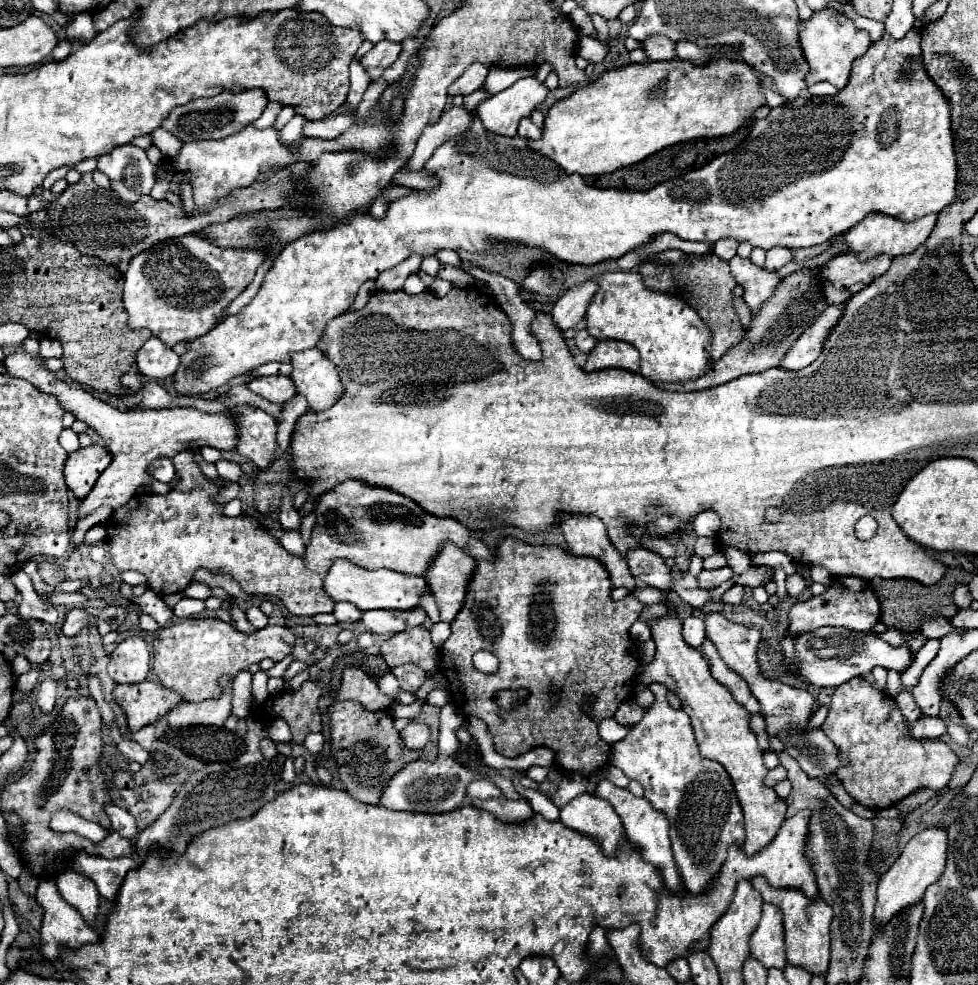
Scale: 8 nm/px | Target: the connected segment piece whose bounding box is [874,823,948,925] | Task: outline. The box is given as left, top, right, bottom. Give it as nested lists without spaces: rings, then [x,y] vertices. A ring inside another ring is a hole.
[[[938,823],[936,827],[922,829],[918,835],[914,835],[906,843],[904,851],[894,861],[894,865],[880,877],[878,901],[876,901],[876,909],[874,909],[874,923],[884,925],[894,915],[898,915],[902,909],[920,901],[924,897],[926,887],[940,879],[940,875],[946,867],[946,857],[948,857],[948,835],[946,835],[946,827],[942,823]]]

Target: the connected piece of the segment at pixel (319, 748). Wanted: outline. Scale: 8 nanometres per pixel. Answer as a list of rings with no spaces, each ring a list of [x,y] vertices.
[[[321,732],[309,733],[303,744],[313,755],[318,756],[323,751],[325,738]]]

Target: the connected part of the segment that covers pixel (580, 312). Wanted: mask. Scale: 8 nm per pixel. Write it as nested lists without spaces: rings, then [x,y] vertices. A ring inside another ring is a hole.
[[[588,279],[584,283],[576,283],[572,285],[570,289],[566,289],[562,293],[562,297],[554,303],[554,309],[552,309],[552,319],[554,323],[566,331],[570,327],[576,327],[584,315],[586,315],[586,309],[592,301],[592,295],[598,291],[598,283]]]

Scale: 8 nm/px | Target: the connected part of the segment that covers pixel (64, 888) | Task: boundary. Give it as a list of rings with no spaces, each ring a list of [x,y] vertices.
[[[70,869],[62,871],[60,877],[56,879],[58,891],[62,893],[62,897],[78,907],[78,911],[82,913],[82,917],[86,919],[86,923],[92,923],[96,913],[98,913],[98,889],[96,885],[80,873],[74,873]]]

